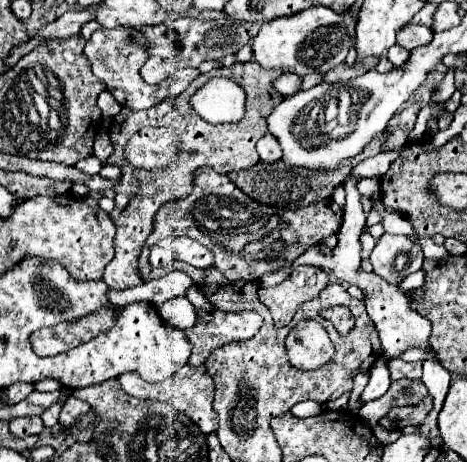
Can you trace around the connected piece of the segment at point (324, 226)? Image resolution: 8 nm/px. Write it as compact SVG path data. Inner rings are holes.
M201 167L193 173L193 191L187 197L171 199L159 207L153 233L145 241L139 257L139 275L145 281L153 279L153 267L147 255L155 241L171 235L187 235L213 251L217 269L221 269L229 281L257 281L265 273L289 267L307 247L317 245L323 237L335 235L341 223L343 213L331 197L299 209L269 207L257 201L253 203L253 199L237 189L227 175Z

